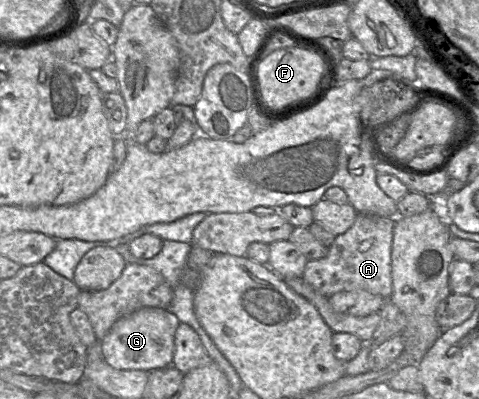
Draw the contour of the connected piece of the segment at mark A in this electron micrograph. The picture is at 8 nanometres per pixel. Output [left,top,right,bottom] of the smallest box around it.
[302,213,394,300]

